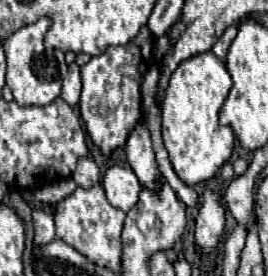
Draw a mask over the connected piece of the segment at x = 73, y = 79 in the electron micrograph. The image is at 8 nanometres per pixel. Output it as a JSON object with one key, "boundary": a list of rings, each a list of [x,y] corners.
{"boundary":[[[73,62],[73,64],[69,64],[69,74],[63,80],[61,98],[69,106],[75,106],[79,102],[79,94],[81,94],[81,74],[79,74],[79,66]]]}

